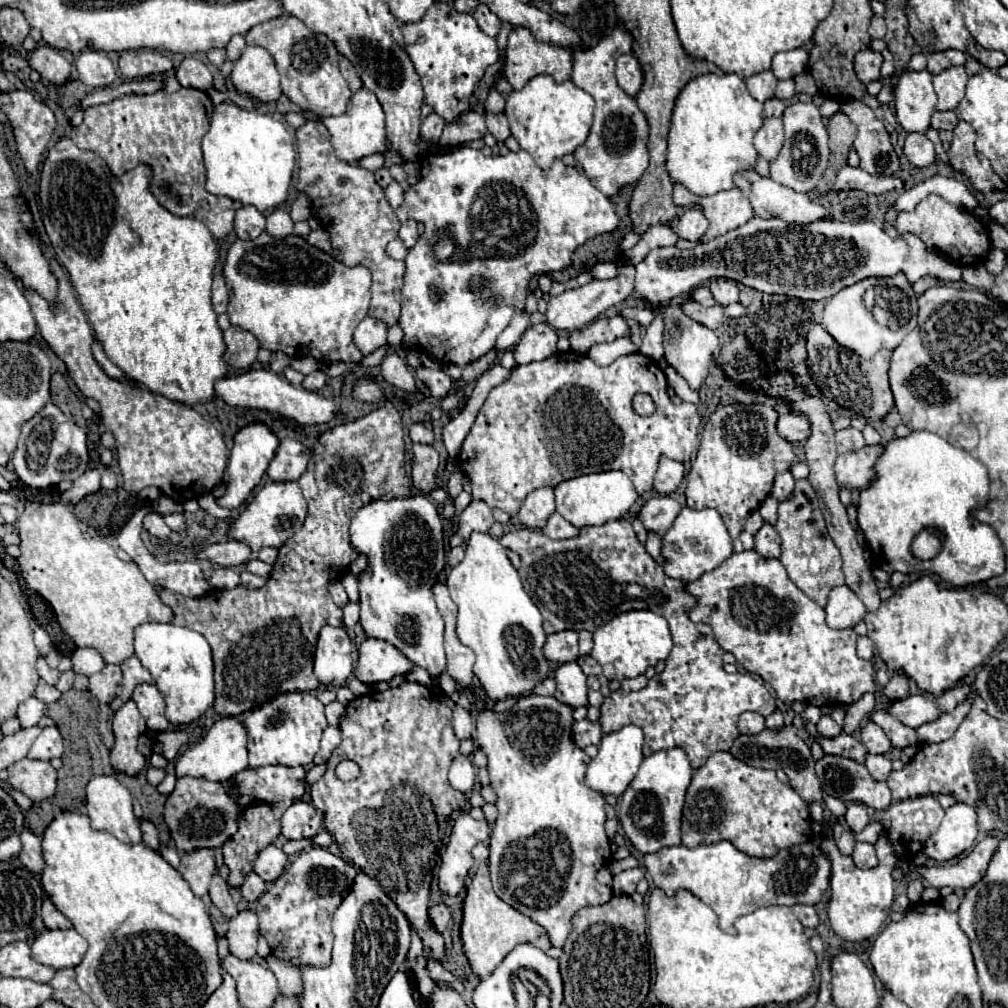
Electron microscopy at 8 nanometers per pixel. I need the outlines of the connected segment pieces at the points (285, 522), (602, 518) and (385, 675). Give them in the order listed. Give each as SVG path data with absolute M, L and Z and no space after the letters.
M272 481L264 485L254 501L246 507L246 511L232 521L230 525L230 539L244 541L258 551L262 547L282 547L296 531L302 529L306 517L306 499L296 481Z
M604 471L562 481L554 487L554 495L556 495L556 511L578 529L588 525L604 525L612 519L624 517L638 497L632 481L622 471Z
M366 639L360 645L360 659L356 665L356 679L366 685L390 681L396 675L404 675L412 669L412 661L406 659L394 645L380 639Z

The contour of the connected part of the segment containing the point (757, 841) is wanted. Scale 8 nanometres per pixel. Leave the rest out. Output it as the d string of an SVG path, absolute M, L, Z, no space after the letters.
M718 751L710 755L710 759L694 773L686 793L686 803L684 803L682 845L692 849L698 845L714 845L718 841L730 841L738 851L750 857L772 859L782 849L808 843L810 837L812 837L812 821L810 821L808 803L790 785L780 783L774 771L754 769L734 759L730 753Z

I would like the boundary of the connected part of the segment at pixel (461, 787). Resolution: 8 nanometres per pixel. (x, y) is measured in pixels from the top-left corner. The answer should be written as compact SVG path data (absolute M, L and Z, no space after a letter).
M458 755L452 761L448 781L454 789L458 789L462 793L470 793L474 789L474 785L476 785L476 767L474 767L470 755Z

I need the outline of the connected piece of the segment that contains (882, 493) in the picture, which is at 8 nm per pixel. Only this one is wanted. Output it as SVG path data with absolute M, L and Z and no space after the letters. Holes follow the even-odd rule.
M912 431L908 437L892 439L884 445L882 455L878 455L874 465L876 479L860 491L858 501L858 525L866 537L874 555L882 555L882 563L878 563L884 571L894 573L900 571L904 575L922 571L922 561L916 561L920 569L906 569L906 555L910 555L910 543L922 529L938 529L942 535L942 549L932 561L932 573L936 573L944 583L952 587L968 587L982 581L988 581L996 575L1004 573L1004 549L1000 539L964 539L964 517L972 517L974 511L982 509L990 499L990 479L986 467L974 459L964 449L950 445L946 439L928 433L928 431ZM878 511L882 511L882 535L878 535Z

